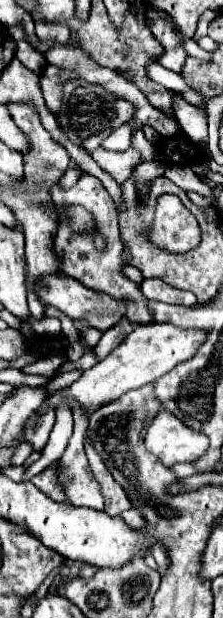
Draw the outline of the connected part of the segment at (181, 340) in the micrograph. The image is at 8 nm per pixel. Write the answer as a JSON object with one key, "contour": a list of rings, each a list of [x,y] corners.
{"contour":[[[152,324],[152,326],[134,326],[134,330],[124,338],[104,360],[100,360],[96,366],[84,370],[84,374],[72,382],[66,388],[54,390],[50,398],[38,408],[34,416],[40,416],[48,412],[48,408],[58,408],[60,404],[68,404],[72,408],[72,402],[80,402],[84,414],[92,414],[100,406],[112,402],[112,398],[120,398],[128,390],[140,388],[144,384],[154,382],[168,370],[172,370],[176,364],[192,358],[196,348],[204,342],[204,332],[200,330],[180,330],[176,326],[168,324]]]}

